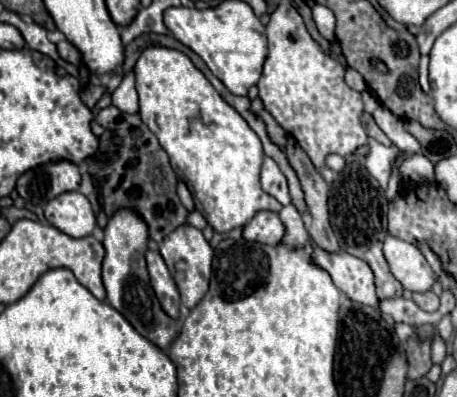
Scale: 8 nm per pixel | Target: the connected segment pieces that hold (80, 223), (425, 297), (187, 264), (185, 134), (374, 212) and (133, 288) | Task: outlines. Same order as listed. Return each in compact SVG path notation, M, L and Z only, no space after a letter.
M70 191L52 199L44 207L44 217L50 225L70 235L72 239L82 239L92 235L96 227L92 205L80 191Z
M426 291L426 293L414 293L412 299L414 299L414 303L416 303L420 309L424 309L424 311L436 311L438 305L440 305L438 297L436 297L432 291Z
M180 225L176 231L172 231L172 235L166 235L164 241L160 243L160 255L166 261L166 267L170 269L178 291L180 291L180 299L182 303L192 309L208 291L208 283L210 283L210 271L212 271L212 247L210 243L204 239L202 231L192 227L192 225Z
M148 47L138 57L134 75L142 123L158 137L172 167L188 183L194 207L214 231L228 233L242 227L262 209L274 213L282 209L282 205L260 187L264 151L258 135L250 129L246 119L216 93L210 81L184 53L168 47Z
M346 163L346 167L336 173L334 183L330 187L330 199L328 199L328 211L330 211L330 223L332 229L340 241L342 251L364 259L370 269L376 275L376 293L380 299L390 297L402 297L402 285L394 279L394 275L388 269L388 263L382 255L382 243L386 237L386 213L388 213L388 201L386 193L378 185L378 181L368 173L368 169L360 163Z
M116 211L116 215L112 215L112 219L108 219L108 225L104 229L104 249L106 249L106 257L102 263L102 281L108 293L108 303L120 311L120 315L124 315L124 319L128 319L128 323L132 323L132 327L144 335L148 341L152 341L154 345L158 345L160 349L164 349L166 345L172 343L172 339L178 335L178 323L174 319L170 319L162 309L160 303L150 287L150 277L148 277L148 269L146 269L146 251L148 251L148 225L144 223L144 219L140 219L140 215L136 215L136 211Z

